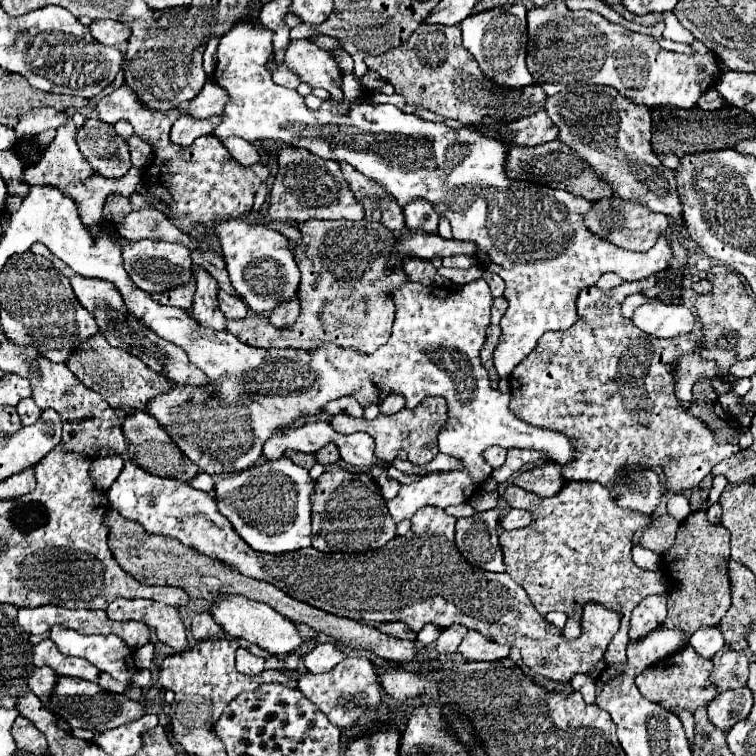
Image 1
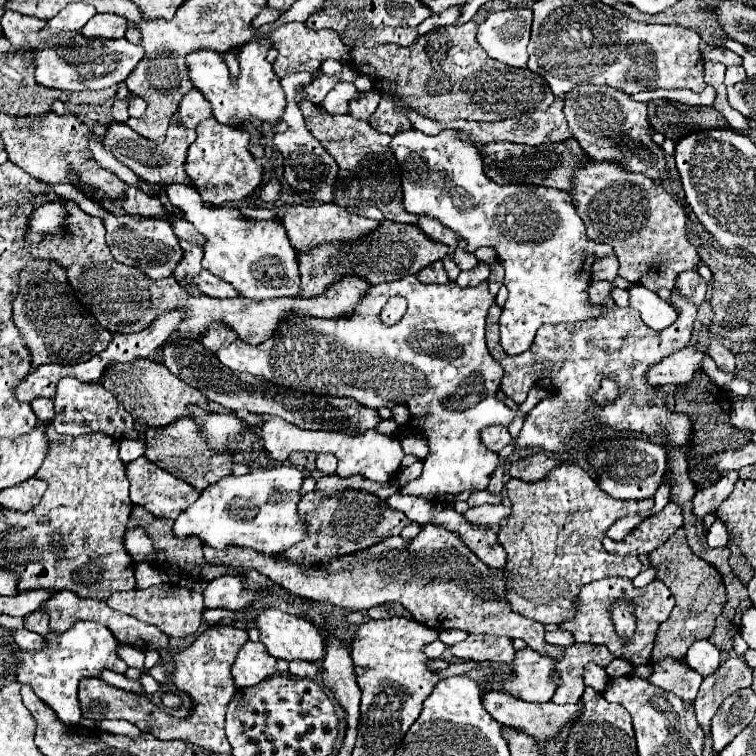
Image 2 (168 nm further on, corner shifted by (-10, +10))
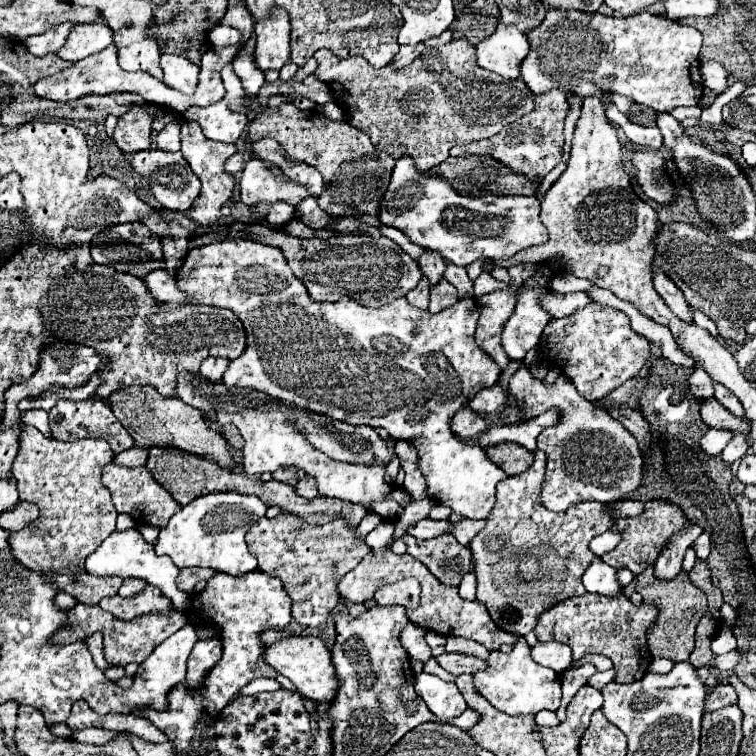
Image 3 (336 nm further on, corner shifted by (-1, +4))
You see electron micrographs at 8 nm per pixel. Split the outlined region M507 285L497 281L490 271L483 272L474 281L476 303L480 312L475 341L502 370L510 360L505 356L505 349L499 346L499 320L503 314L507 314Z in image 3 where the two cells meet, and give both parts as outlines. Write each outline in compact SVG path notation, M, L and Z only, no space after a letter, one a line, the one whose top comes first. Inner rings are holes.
M490 271L483 272L474 281L475 296L480 298L480 296L487 294L489 291L505 289L507 285L504 282L497 281Z
M507 290L489 291L476 298L476 303L480 312L475 333L476 344L503 370L510 360L505 356L505 349L499 346L499 320L503 314L507 314Z

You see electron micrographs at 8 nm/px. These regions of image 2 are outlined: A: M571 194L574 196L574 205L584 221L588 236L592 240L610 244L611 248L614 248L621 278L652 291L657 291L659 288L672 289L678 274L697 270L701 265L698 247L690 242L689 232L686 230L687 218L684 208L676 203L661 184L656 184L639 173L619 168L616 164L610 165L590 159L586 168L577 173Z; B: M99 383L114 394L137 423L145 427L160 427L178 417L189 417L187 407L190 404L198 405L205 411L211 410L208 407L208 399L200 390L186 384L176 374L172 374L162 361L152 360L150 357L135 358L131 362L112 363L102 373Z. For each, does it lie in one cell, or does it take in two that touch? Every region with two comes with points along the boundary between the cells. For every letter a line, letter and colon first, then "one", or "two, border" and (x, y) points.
A: one
B: one

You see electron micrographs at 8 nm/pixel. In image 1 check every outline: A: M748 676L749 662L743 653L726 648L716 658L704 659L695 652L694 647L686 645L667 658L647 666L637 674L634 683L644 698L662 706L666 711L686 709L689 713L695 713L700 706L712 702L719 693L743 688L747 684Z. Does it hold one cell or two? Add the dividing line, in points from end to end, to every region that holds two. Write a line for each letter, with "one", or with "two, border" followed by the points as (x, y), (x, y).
A: two, border (713, 659), (708, 679), (718, 693)

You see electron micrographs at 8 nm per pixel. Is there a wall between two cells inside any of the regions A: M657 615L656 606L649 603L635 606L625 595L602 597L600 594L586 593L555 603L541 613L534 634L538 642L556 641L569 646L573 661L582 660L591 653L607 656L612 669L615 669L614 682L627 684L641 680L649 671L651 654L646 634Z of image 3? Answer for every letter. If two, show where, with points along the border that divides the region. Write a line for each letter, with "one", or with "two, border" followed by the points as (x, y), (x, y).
A: one

